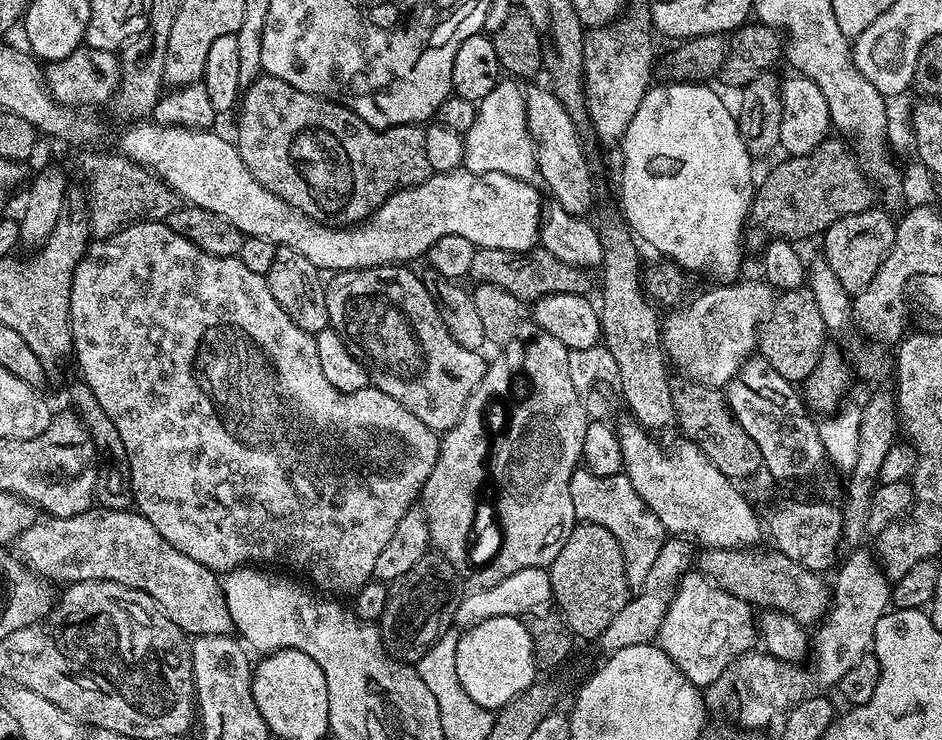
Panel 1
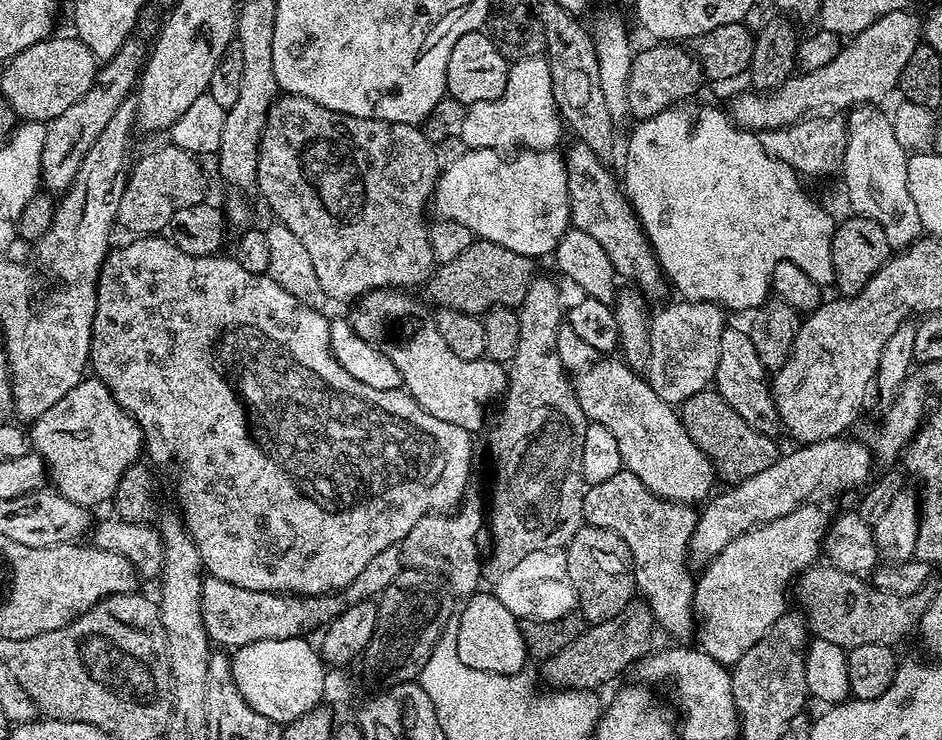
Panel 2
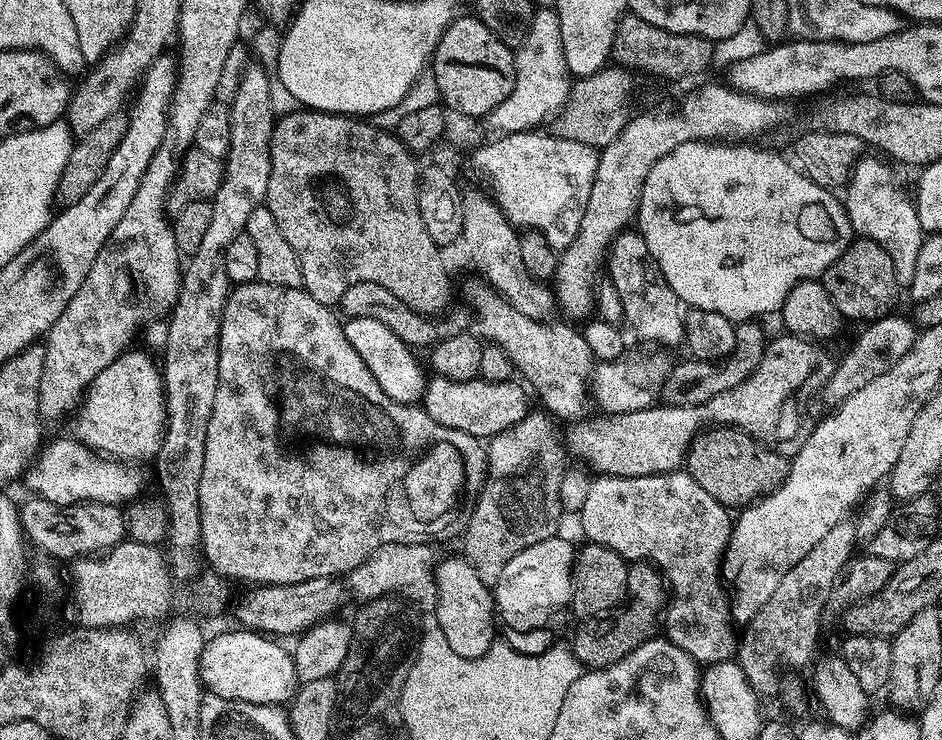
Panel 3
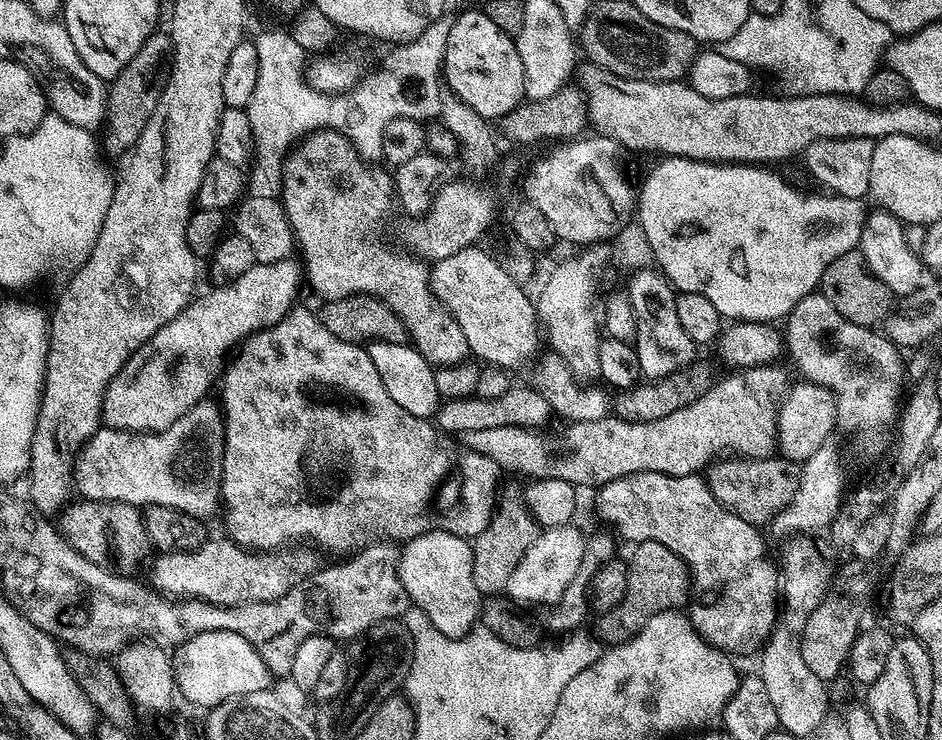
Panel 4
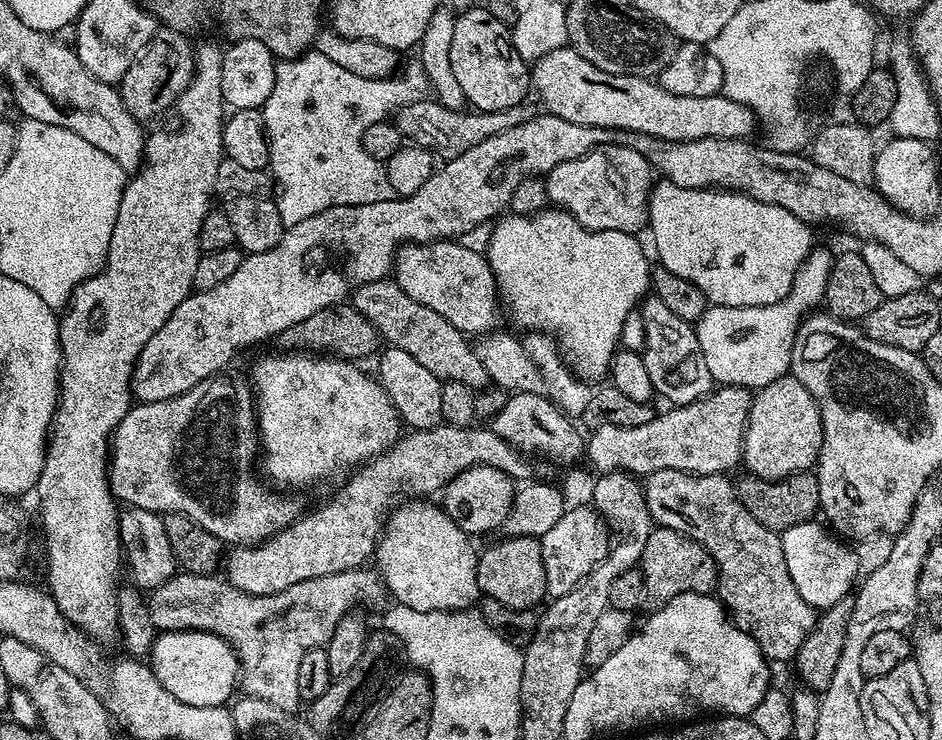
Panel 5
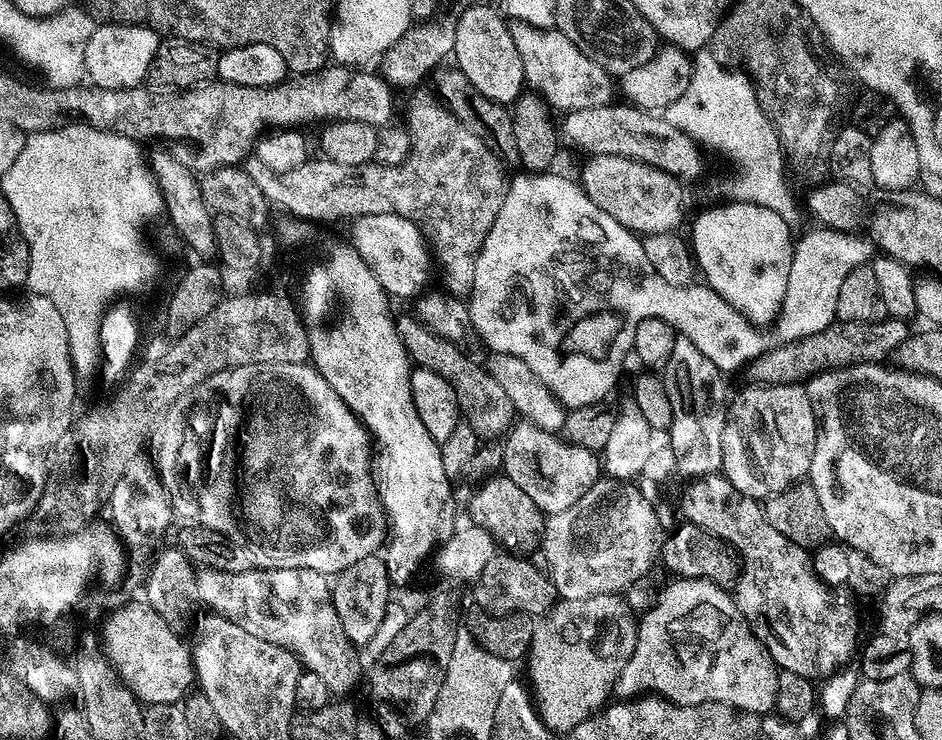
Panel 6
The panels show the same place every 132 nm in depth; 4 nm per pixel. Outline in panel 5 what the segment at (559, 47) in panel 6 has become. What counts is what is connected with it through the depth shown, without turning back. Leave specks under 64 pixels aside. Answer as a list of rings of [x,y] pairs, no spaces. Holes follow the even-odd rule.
[[[565,46],[563,48],[559,48],[558,50],[550,50],[550,54],[546,54],[540,60],[535,61],[535,63],[533,63],[530,68],[530,84],[534,89],[535,95],[536,92],[538,95],[540,95],[541,102],[544,103],[546,107],[548,107],[545,109],[547,109],[551,115],[557,116],[558,118],[566,118],[566,122],[578,122],[578,126],[598,126],[599,128],[611,128],[616,132],[635,132],[637,136],[653,136],[659,140],[669,140],[670,142],[690,142],[691,140],[697,140],[698,138],[728,138],[730,140],[746,140],[753,135],[751,132],[754,131],[755,128],[757,131],[758,128],[758,117],[752,113],[749,108],[742,106],[738,102],[734,102],[733,100],[729,99],[728,96],[723,94],[717,94],[714,96],[683,96],[682,94],[670,94],[670,90],[666,90],[662,85],[660,85],[659,82],[652,78],[645,78],[643,76],[615,76],[614,74],[606,74],[606,70],[598,70],[598,66],[594,66],[590,62],[586,62],[586,58],[582,58],[582,54],[578,54],[576,51],[574,51],[574,49],[571,48],[571,46]]]

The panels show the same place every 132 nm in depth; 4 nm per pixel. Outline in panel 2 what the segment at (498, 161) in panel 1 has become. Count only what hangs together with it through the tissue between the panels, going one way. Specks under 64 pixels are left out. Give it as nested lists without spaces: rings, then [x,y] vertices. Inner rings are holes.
[[[543,55],[515,61],[508,69],[506,90],[490,102],[467,105],[467,110],[462,121],[462,134],[458,137],[465,149],[550,150],[560,140],[562,121],[552,93],[550,66]]]

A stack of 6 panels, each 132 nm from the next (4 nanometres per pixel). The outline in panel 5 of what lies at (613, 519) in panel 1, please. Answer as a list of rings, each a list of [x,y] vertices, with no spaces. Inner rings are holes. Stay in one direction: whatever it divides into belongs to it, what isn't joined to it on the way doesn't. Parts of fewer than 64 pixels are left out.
[[[658,470],[643,477],[644,501],[650,510],[653,521],[661,528],[678,530],[683,536],[689,536],[696,540],[706,551],[711,554],[716,563],[716,575],[718,577],[718,599],[724,605],[727,613],[734,623],[758,646],[769,661],[791,661],[796,651],[806,642],[812,629],[816,627],[818,619],[817,609],[812,608],[802,600],[794,581],[787,570],[785,555],[783,554],[783,542],[775,532],[771,532],[736,496],[735,483],[727,475],[695,476],[689,472],[678,470]]]

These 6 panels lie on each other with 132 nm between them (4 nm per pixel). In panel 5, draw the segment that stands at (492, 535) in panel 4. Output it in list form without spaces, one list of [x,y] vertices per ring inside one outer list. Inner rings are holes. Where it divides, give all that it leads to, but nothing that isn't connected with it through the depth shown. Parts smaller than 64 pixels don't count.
[[[510,536],[501,539],[501,544],[492,544],[485,552],[479,553],[476,561],[476,577],[481,593],[494,602],[502,602],[502,606],[511,608],[535,609],[540,599],[548,596],[546,586],[546,566],[542,566],[542,546],[535,536]]]

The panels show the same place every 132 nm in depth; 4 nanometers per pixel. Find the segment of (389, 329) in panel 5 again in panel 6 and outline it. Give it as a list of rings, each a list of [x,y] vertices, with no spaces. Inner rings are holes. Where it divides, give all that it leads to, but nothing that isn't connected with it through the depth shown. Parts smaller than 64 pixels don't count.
[[[412,316],[395,317],[396,333],[402,340],[402,346],[408,352],[409,361],[415,367],[429,368],[438,374],[438,378],[446,378],[450,386],[454,386],[454,394],[458,398],[463,419],[471,425],[476,435],[481,438],[503,437],[517,419],[518,413],[514,402],[510,402],[510,394],[498,383],[498,378],[487,367],[484,368],[476,360],[467,356],[465,349],[459,344],[442,338],[427,324]]]

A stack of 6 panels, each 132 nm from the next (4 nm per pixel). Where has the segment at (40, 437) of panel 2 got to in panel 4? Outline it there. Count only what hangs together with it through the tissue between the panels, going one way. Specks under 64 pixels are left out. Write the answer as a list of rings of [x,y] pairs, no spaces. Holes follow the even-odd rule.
[[[291,259],[279,260],[277,264],[257,263],[246,274],[242,274],[242,278],[213,287],[213,292],[201,300],[193,299],[173,320],[166,322],[166,326],[162,326],[162,330],[158,330],[154,338],[147,340],[108,383],[104,392],[103,423],[109,428],[117,428],[119,432],[164,432],[174,422],[178,422],[182,414],[190,411],[195,404],[201,403],[207,397],[204,395],[212,384],[212,375],[221,371],[229,353],[253,332],[278,323],[287,312],[292,311],[296,287],[299,286],[300,280],[302,284],[301,265],[292,263]]]

